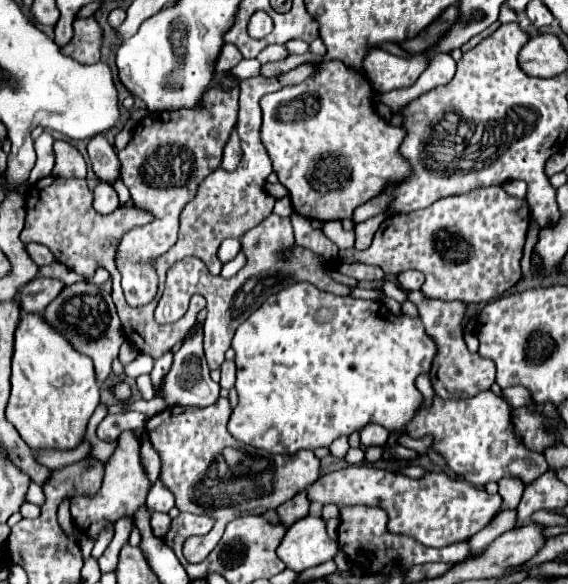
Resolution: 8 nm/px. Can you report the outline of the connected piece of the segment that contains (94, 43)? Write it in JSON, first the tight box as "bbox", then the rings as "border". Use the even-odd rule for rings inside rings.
{"bbox":[62,16,102,64],"border":[[[94,16],[90,18],[76,18],[74,20],[74,38],[70,44],[62,46],[62,54],[82,62],[82,64],[96,64],[100,60],[102,48],[102,28]]]}

